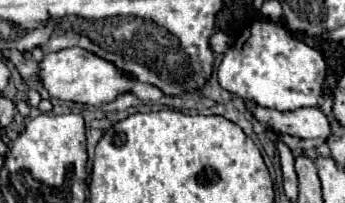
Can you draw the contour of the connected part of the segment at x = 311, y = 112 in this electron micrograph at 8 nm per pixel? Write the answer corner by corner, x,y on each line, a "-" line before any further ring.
247,106
251,114
271,126
279,134
289,134
297,138
319,138
327,140
329,138
329,120
319,108
299,108
293,112
279,112
273,108
263,108
263,106

